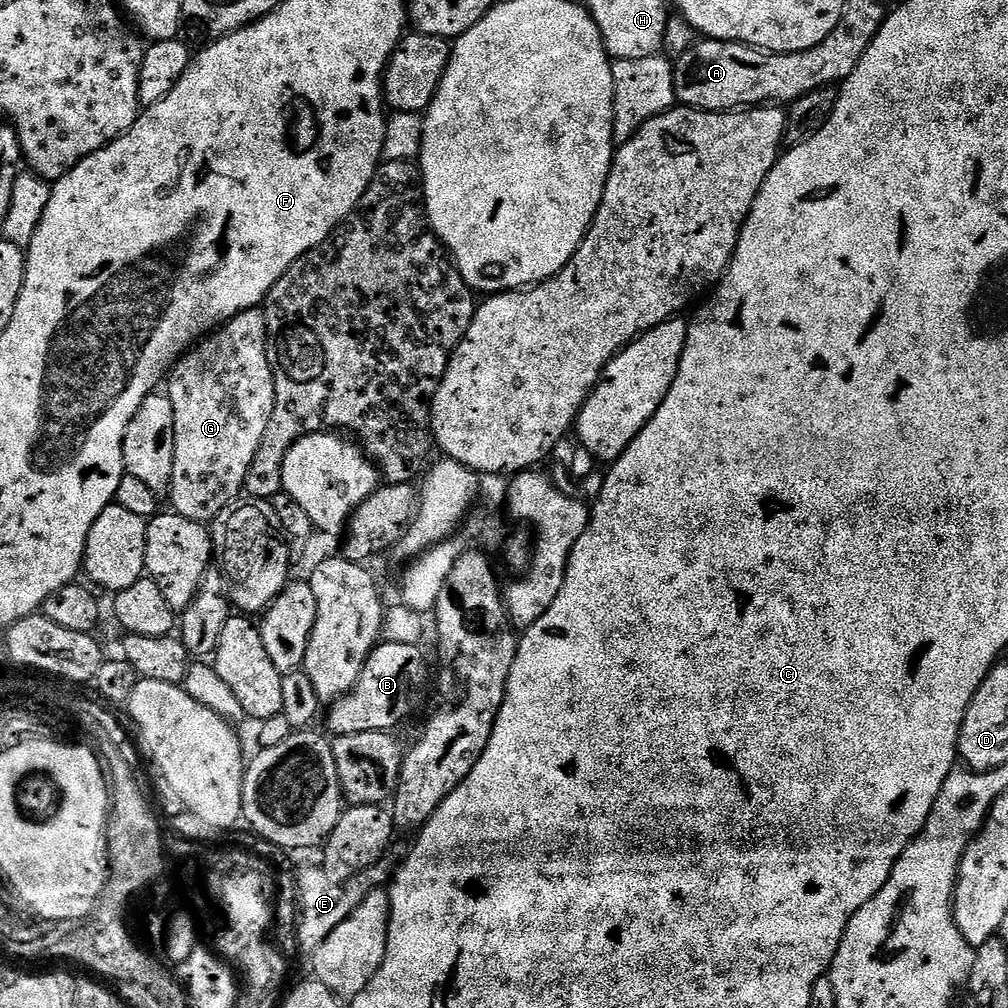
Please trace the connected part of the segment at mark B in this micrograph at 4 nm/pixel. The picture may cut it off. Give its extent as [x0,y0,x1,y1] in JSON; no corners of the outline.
[327,642,428,737]

